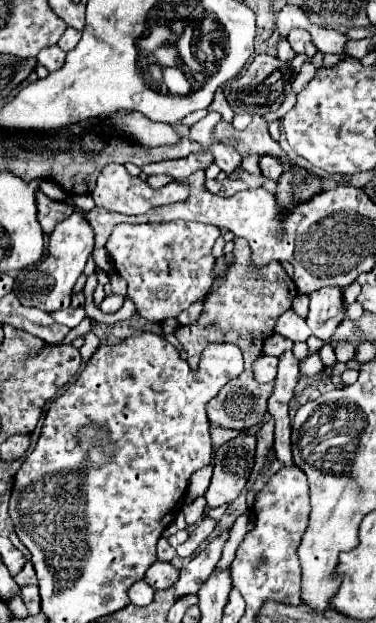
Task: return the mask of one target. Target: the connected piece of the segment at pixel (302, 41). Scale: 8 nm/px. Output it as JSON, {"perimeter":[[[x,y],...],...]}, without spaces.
{"perimeter":[[[293,28],[289,34],[287,34],[287,42],[291,44],[291,48],[297,52],[297,54],[305,54],[305,56],[315,56],[317,48],[315,44],[311,42],[311,34],[307,30],[301,30],[301,28]]]}

